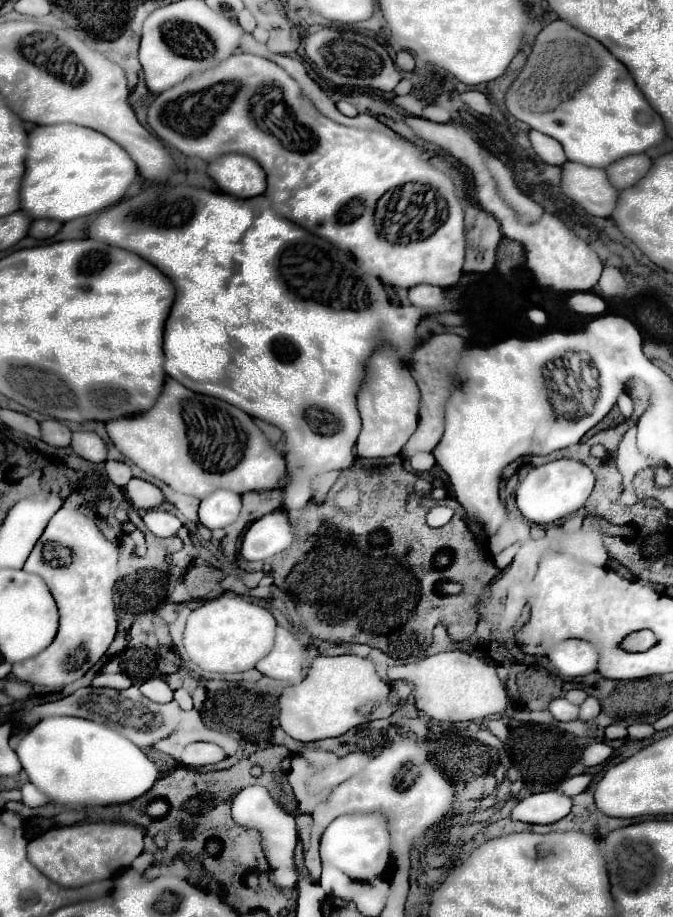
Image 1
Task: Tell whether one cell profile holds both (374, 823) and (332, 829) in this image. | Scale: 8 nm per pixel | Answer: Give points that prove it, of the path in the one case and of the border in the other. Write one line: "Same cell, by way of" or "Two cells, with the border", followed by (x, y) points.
Same cell, by way of (353, 828)

